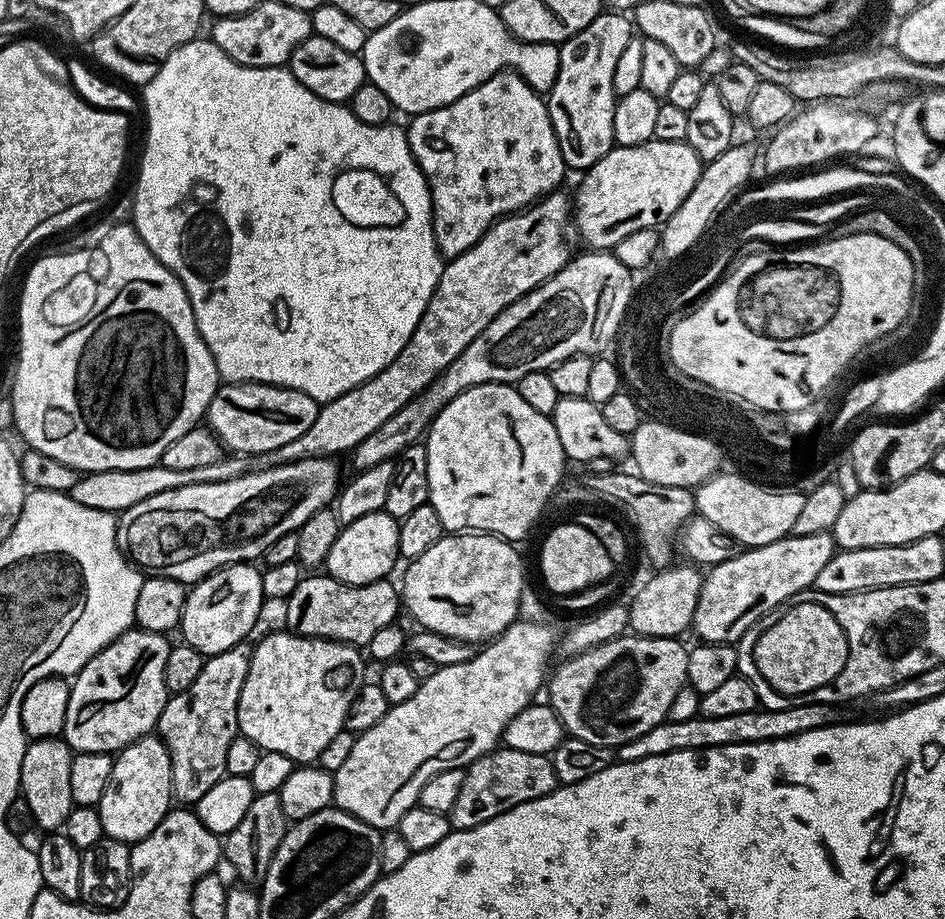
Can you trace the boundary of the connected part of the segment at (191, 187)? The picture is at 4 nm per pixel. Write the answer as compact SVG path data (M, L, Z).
M197 38L188 44L178 46L178 50L174 50L174 54L170 54L170 58L166 58L166 62L162 62L158 74L154 74L154 78L149 84L143 85L142 92L144 92L144 108L148 111L148 145L145 146L144 157L140 160L140 177L136 180L136 201L132 204L130 220L136 233L142 238L142 242L146 242L146 246L154 254L154 258L158 258L158 262L162 262L162 266L169 268L178 278L178 282L182 282L182 286L190 298L190 306L194 310L196 328L200 331L200 337L206 342L206 346L214 358L221 381L233 384L245 382L280 384L283 388L293 388L314 398L317 404L323 406L334 398L346 394L346 390L354 390L354 386L358 386L362 382L374 378L374 374L386 370L386 366L390 366L390 362L394 362L394 358L398 358L398 354L402 354L402 346L406 346L406 342L410 342L410 334L414 334L414 326L418 326L418 322L438 286L440 275L445 266L432 229L432 195L428 189L428 180L412 156L408 145L407 131L403 127L395 128L395 123L392 122L378 126L366 126L366 122L358 122L358 118L354 118L351 107L335 100L323 100L318 98L318 94L306 90L306 86L302 86L302 82L298 82L298 78L294 78L294 74L287 67L251 68L242 66L238 62L234 62L234 58L222 54L222 50L218 50L218 46L208 38Z

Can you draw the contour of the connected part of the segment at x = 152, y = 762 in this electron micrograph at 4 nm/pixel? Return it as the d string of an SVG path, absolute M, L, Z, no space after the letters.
M159 735L143 736L115 753L110 782L98 805L107 839L121 840L130 846L135 844L151 834L173 804L170 754Z

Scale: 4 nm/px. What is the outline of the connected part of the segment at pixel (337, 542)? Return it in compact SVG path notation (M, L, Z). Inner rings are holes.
M383 510L366 514L366 518L358 518L358 522L343 525L338 538L334 538L334 546L330 546L326 565L327 575L343 584L369 584L375 580L385 579L400 556L399 529L398 521Z

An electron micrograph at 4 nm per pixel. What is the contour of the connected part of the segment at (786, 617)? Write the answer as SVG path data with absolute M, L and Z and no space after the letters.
M806 598L794 602L784 612L778 611L778 626L760 640L758 664L768 680L774 682L768 684L774 686L774 694L778 690L808 690L808 704L828 704L828 692L834 692L848 646L850 636L838 614L826 602Z

